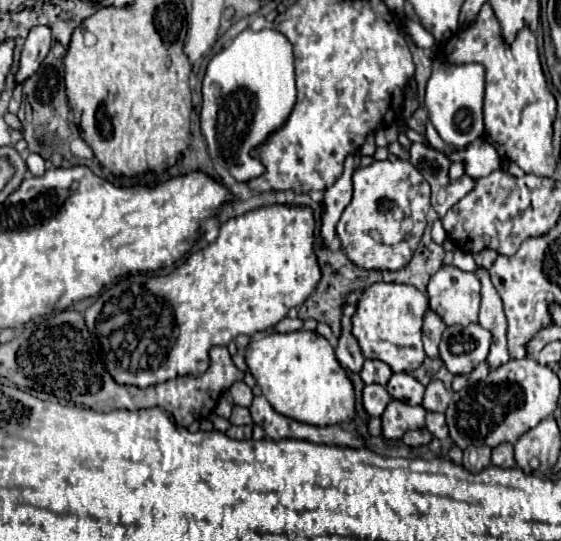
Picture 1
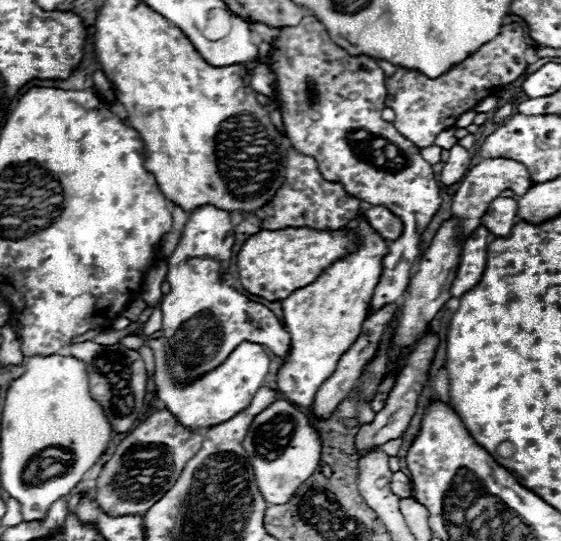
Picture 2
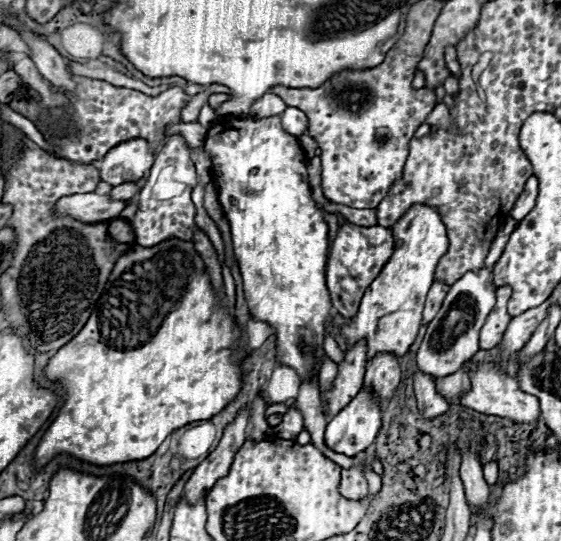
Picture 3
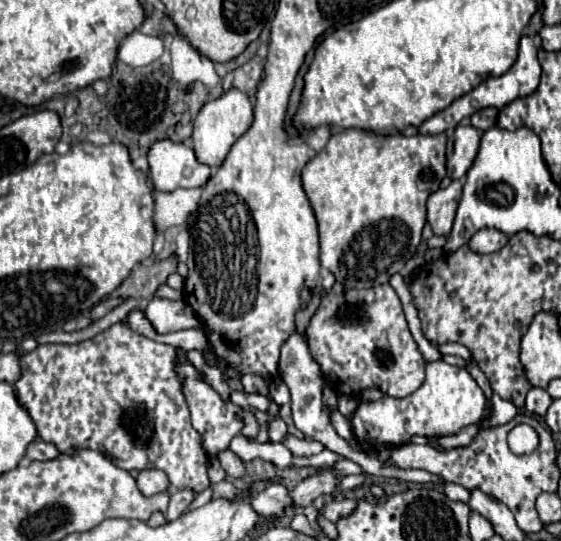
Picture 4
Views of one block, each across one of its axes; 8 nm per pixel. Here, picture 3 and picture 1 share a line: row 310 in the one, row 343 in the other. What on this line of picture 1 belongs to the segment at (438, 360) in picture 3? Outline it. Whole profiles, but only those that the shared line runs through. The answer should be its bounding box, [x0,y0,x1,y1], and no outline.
[438,324,492,374]

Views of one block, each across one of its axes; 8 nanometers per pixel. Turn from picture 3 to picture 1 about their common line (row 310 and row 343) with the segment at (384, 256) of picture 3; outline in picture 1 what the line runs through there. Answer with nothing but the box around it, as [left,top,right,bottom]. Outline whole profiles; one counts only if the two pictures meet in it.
[336,302,364,372]

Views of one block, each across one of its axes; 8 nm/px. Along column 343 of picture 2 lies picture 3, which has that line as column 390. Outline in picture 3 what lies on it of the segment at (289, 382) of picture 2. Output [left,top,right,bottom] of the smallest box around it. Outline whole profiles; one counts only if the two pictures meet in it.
[342,204,448,360]

